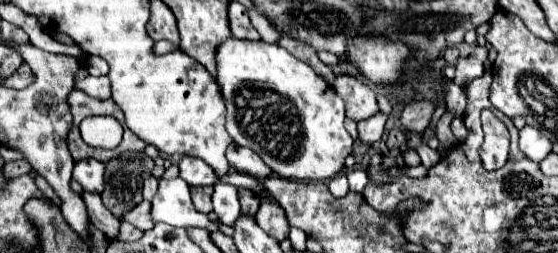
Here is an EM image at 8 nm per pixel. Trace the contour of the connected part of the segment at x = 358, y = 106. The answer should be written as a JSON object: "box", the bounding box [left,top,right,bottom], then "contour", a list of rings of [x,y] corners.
{"box":[333,74,379,122],"contour":[[[341,74],[333,82],[333,88],[339,94],[339,98],[345,102],[347,118],[359,122],[359,120],[371,118],[379,112],[375,90],[371,86],[367,86],[365,82],[357,80],[353,76]]]}

